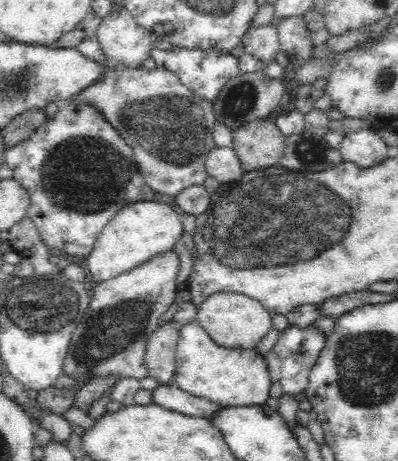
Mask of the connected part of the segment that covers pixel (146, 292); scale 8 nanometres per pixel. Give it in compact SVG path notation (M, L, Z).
M172 251L153 256L128 272L118 274L110 280L96 283L90 293L87 311L83 313L70 337L68 352L62 365L63 374L71 376L75 384L85 385L94 376L117 374L126 378L146 378L146 367L143 366L143 353L147 338L158 328L160 316L178 296L176 276L179 270L178 255Z

